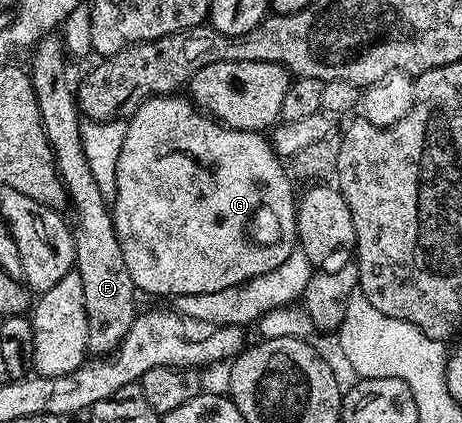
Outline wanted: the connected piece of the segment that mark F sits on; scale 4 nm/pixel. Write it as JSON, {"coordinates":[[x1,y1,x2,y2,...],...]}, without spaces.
{"coordinates":[[47,35,41,37,33,46,34,58,28,64,28,72,32,79,32,87,36,91,36,103,40,107,40,119,44,123,44,131,50,140,54,152,54,162,58,168,58,178,66,188,69,204,74,204,74,221,72,217,72,232,74,234,74,269,80,275,82,298,84,299,84,315,88,319,88,350,94,355,109,355,117,349,118,344,128,335,136,316,134,296,136,290,132,283,132,275,128,275,128,267,124,264,124,251,120,251,118,236,114,230,114,214,111,206,100,195,96,181,92,179,90,164,84,155,82,146,82,128,80,126,80,110,76,102,76,93,70,89,70,81,66,78,66,61,68,54,62,44,61,36]]}

